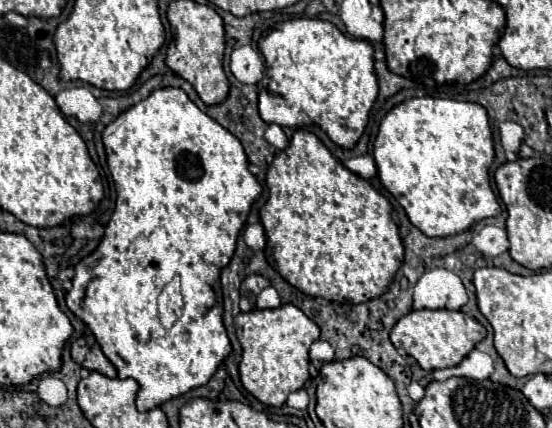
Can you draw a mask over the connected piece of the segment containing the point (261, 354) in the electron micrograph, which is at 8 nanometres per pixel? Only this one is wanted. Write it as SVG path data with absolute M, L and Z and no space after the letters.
M291 303L281 305L277 309L251 309L247 313L239 313L235 317L235 327L237 327L239 343L243 347L243 359L239 363L239 373L241 373L243 387L253 397L257 397L261 403L281 407L285 403L287 395L301 389L305 385L305 381L309 379L309 371L307 371L307 367L309 367L309 347L311 347L311 343L315 343L319 339L321 329L317 327L315 321L311 321L301 309L297 309Z

